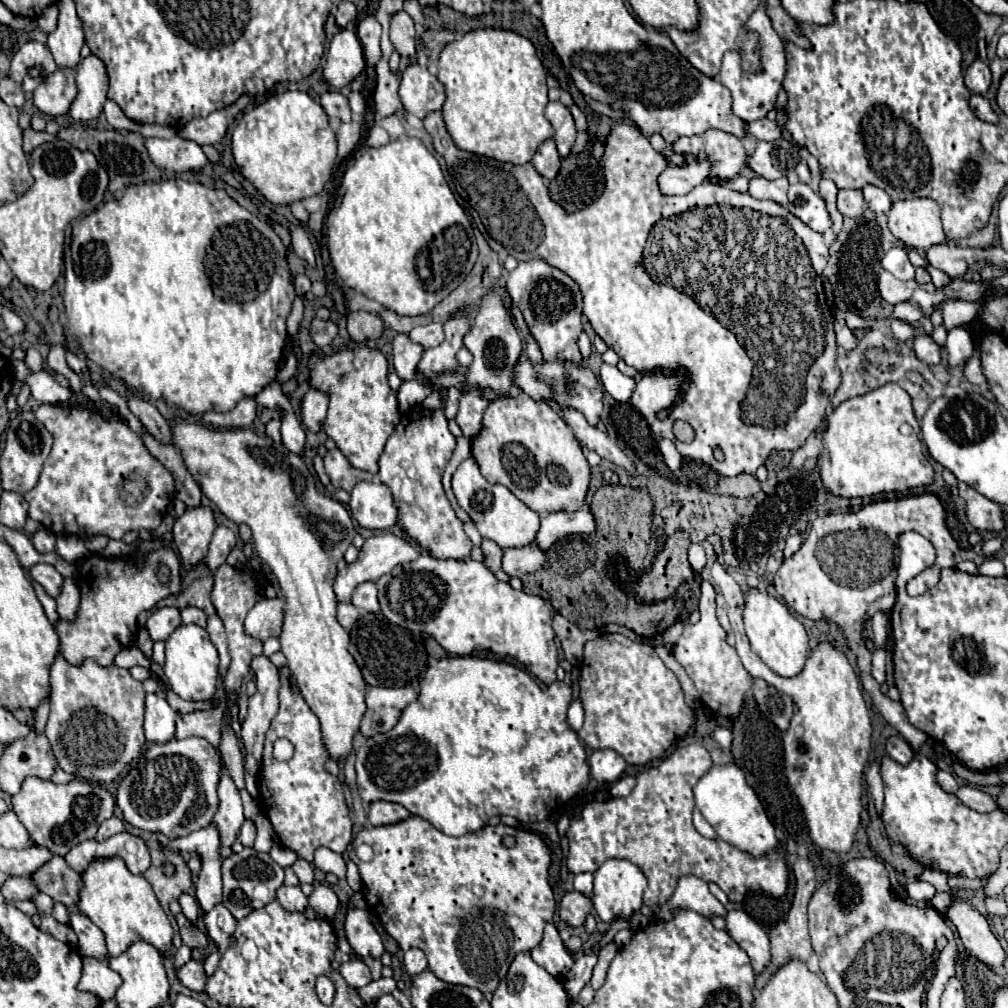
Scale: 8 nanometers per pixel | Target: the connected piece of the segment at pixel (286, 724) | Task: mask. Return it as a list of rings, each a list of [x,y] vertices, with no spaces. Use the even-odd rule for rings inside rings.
[[[280,668],[280,710],[266,732],[264,762],[260,770],[260,798],[264,802],[264,814],[272,822],[282,846],[296,852],[298,858],[314,862],[314,850],[326,846],[338,854],[352,842],[350,808],[344,798],[342,782],[324,770],[328,752],[322,746],[320,722],[316,714],[306,706],[304,698],[288,686],[290,672]],[[278,738],[288,738],[294,744],[294,756],[288,762],[276,762],[272,756],[272,744]]]

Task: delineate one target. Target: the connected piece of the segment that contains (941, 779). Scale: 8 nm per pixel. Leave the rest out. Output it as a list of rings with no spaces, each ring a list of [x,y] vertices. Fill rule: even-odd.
[[[940,770],[940,772],[936,774],[936,778],[938,778],[938,784],[942,786],[942,790],[946,790],[946,792],[952,792],[952,794],[958,790],[958,782],[954,780],[954,776],[952,776],[952,774],[948,774],[948,772]]]

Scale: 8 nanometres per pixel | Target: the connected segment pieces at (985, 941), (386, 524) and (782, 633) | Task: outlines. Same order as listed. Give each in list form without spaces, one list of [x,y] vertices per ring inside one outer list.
[[[954,900],[946,910],[946,918],[956,926],[962,944],[980,962],[990,968],[1002,966],[1002,962],[1006,960],[1006,952],[992,934],[988,920],[972,904]]]
[[[360,482],[350,496],[350,512],[362,528],[376,532],[388,530],[396,524],[396,506],[392,502],[392,494],[388,488],[384,488],[384,484]]]
[[[750,588],[746,592],[746,604],[744,604],[744,626],[750,640],[752,650],[764,660],[764,664],[774,670],[778,676],[796,676],[804,668],[806,656],[808,656],[808,634],[802,626],[802,622],[790,614],[790,610],[770,596],[768,592],[762,592],[758,588]]]

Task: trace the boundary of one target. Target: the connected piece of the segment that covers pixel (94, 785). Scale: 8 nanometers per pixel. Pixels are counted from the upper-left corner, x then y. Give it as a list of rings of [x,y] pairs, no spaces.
[[[28,776],[24,778],[20,792],[12,796],[12,810],[26,826],[30,838],[58,856],[64,856],[76,844],[94,838],[98,826],[114,814],[114,806],[112,794],[104,790],[102,784],[88,780],[78,780],[70,790],[68,784],[54,784],[52,780]]]

